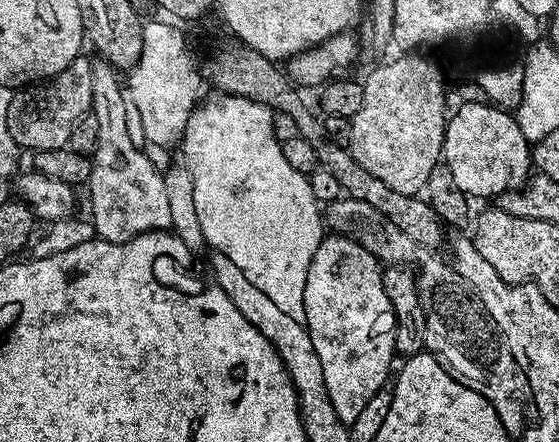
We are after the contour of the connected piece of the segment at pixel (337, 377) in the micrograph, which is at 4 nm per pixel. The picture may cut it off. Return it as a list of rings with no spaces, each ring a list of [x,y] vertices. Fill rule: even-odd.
[[[323,237],[322,243],[314,247],[312,264],[308,268],[308,280],[304,284],[304,312],[304,325],[310,334],[312,348],[316,348],[316,356],[320,356],[320,368],[324,368],[328,400],[332,400],[332,408],[336,408],[336,416],[340,416],[342,422],[352,423],[356,416],[360,416],[368,400],[372,400],[375,392],[387,385],[391,377],[390,365],[396,359],[394,336],[399,320],[394,313],[392,300],[388,300],[384,266],[379,255],[368,252],[352,238]]]

